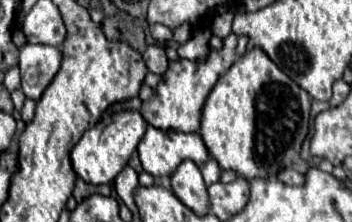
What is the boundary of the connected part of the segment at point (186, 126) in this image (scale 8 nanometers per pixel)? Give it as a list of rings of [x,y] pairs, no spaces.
[[[230,35],[224,39],[222,51],[212,49],[206,61],[188,61],[188,59],[178,59],[172,61],[168,71],[164,73],[162,83],[156,87],[156,95],[148,101],[142,103],[140,113],[144,119],[162,131],[180,131],[180,133],[196,133],[200,129],[200,119],[202,119],[202,107],[206,103],[208,93],[216,85],[218,77],[234,63],[236,59],[236,35]]]

